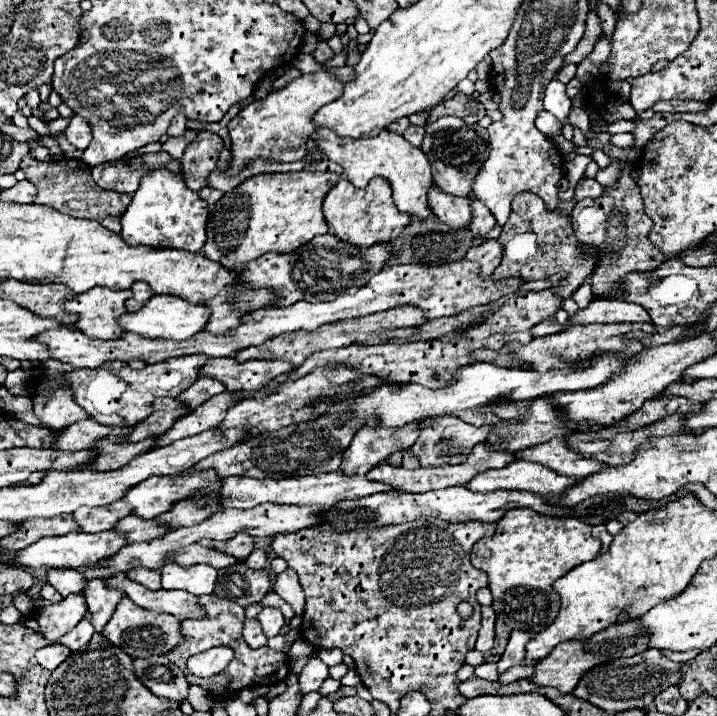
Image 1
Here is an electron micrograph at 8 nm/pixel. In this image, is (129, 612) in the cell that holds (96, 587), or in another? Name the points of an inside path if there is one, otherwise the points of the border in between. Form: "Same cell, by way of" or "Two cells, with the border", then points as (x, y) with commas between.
Two cells, with the border (103, 633), (103, 628), (110, 621), (122, 597), (125, 596)

